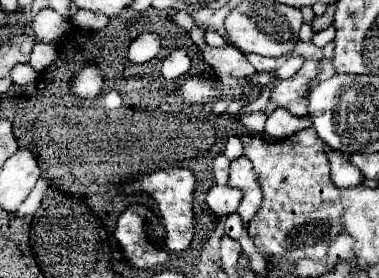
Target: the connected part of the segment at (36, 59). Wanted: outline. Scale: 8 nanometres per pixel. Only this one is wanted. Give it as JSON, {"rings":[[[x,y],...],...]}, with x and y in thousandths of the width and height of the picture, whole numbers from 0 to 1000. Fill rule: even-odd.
{"rings":[[[92,158],[77,230],[92,252],[113,252],[113,245],[124,245],[124,230],[145,223],[150,209],[156,209],[156,173],[145,158]]]}

